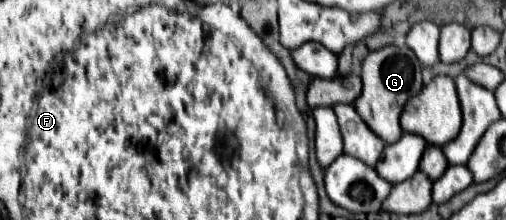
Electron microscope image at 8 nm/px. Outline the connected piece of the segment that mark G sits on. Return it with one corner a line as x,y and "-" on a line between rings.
385,46
381,50
371,52
363,60
363,70
361,70
361,80
363,80
363,92
355,100
355,108
363,122
377,134
381,136
387,144
393,144
403,136
399,118
403,112
405,102
421,92
423,80
421,80
421,62
417,60
415,52
407,46
397,48
397,46

